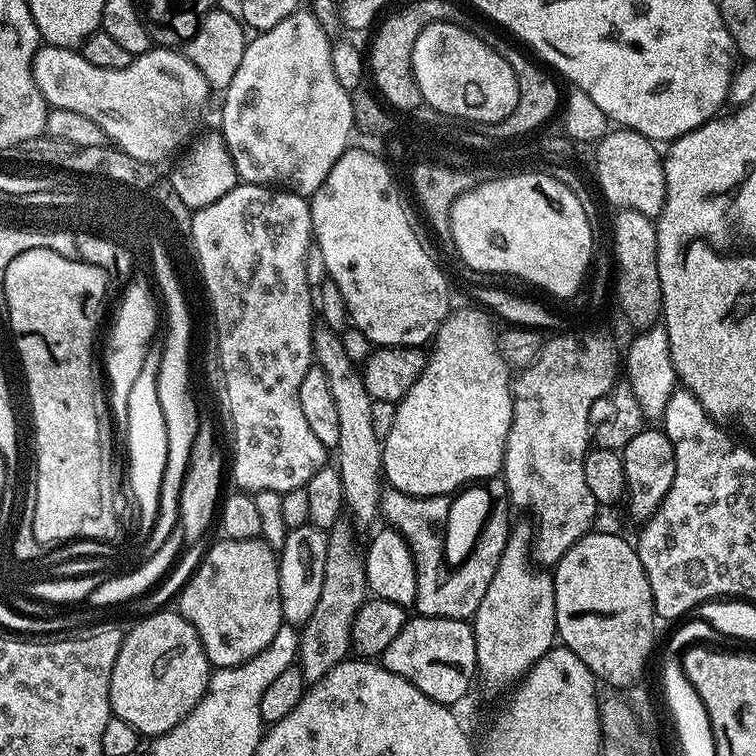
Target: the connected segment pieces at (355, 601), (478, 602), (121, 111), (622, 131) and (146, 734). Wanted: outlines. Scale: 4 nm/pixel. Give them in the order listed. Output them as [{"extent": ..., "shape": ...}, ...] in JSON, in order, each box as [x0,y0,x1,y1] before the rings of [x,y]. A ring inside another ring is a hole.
[{"extent":[299,522,369,681],"shape":[[[341,522],[328,532],[326,575],[322,577],[322,594],[314,606],[314,614],[299,629],[299,670],[305,681],[322,679],[334,666],[349,659],[352,648],[352,623],[369,595],[361,553],[352,552],[352,532]]]},{"extent":[379,487,514,620],"shape":[[[385,487],[380,494],[379,515],[384,516],[389,525],[395,528],[400,536],[410,546],[410,554],[416,567],[416,603],[415,611],[421,616],[430,618],[454,618],[468,620],[482,606],[482,598],[486,589],[498,570],[498,562],[502,562],[502,550],[506,550],[506,542],[514,527],[514,520],[508,517],[510,504],[507,499],[496,498],[482,526],[481,534],[464,563],[453,567],[445,575],[444,580],[436,583],[432,578],[432,568],[428,560],[430,546],[434,546],[434,520],[441,512],[442,500],[438,496],[407,496],[402,490]]]},{"extent":[32,46,210,166],"shape":[[[41,46],[32,59],[32,77],[45,105],[85,115],[103,135],[105,132],[109,136],[107,139],[120,151],[130,154],[130,158],[138,158],[153,166],[159,165],[159,160],[164,160],[167,156],[175,157],[185,147],[192,115],[207,102],[210,95],[206,78],[198,66],[190,63],[183,51],[168,46],[153,47],[140,56],[129,59],[123,68],[96,68],[86,62],[79,51]]]},{"extent":[595,126,666,218],"shape":[[[623,126],[613,127],[595,145],[596,180],[600,183],[600,192],[613,204],[613,209],[636,208],[642,214],[653,218],[659,217],[664,199],[666,198],[666,178],[664,177],[664,161],[653,141],[647,140],[642,134]]]},{"extent":[110,610,210,738],"shape":[[[156,610],[153,616],[140,620],[124,633],[124,641],[118,650],[118,658],[114,658],[114,670],[110,674],[110,706],[112,715],[122,718],[122,722],[130,722],[134,730],[144,738],[155,738],[174,730],[198,706],[198,702],[206,694],[210,665],[202,650],[202,642],[180,616],[179,611]]]}]

